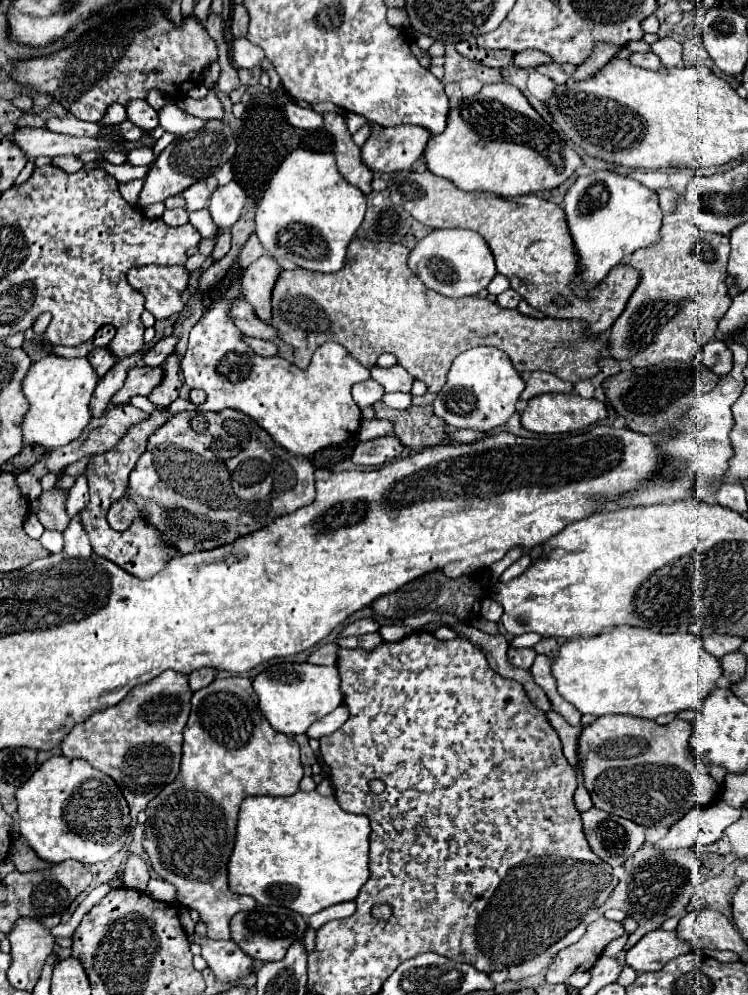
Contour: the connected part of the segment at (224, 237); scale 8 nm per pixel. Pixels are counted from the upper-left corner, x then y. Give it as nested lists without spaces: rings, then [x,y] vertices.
[[[224,231],[224,233],[218,237],[218,243],[216,243],[214,251],[212,251],[212,259],[214,259],[214,261],[220,261],[220,259],[228,253],[228,249],[230,249],[230,233]]]

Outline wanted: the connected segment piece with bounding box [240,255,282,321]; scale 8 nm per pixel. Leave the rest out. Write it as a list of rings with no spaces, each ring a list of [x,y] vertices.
[[[262,255],[256,263],[252,263],[240,279],[242,295],[244,299],[254,307],[254,313],[260,321],[270,321],[272,307],[270,307],[270,295],[272,295],[272,283],[276,281],[276,275],[280,275],[278,263],[270,255]]]

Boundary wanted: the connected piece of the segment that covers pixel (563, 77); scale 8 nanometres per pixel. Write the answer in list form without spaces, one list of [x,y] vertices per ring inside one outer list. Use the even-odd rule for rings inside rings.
[[[548,63],[548,65],[536,67],[538,73],[548,75],[554,83],[568,83],[568,79],[572,77],[574,69],[576,69],[574,65],[560,65],[560,63]]]

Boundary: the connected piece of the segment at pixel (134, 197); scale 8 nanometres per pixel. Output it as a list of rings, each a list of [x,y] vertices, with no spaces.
[[[136,179],[136,181],[130,181],[126,185],[120,185],[120,193],[124,195],[124,199],[130,199],[130,207],[140,207],[138,205],[140,187],[142,187],[142,179]]]

